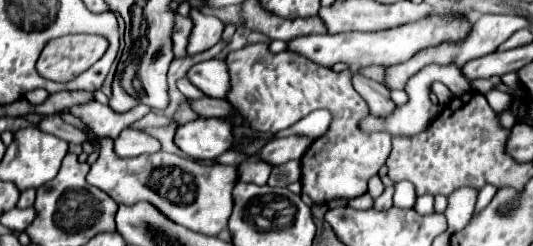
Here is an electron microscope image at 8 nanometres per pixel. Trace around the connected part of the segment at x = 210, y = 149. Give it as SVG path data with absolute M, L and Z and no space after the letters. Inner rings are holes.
M196 118L178 126L174 144L194 160L214 160L232 148L232 126L222 118Z

